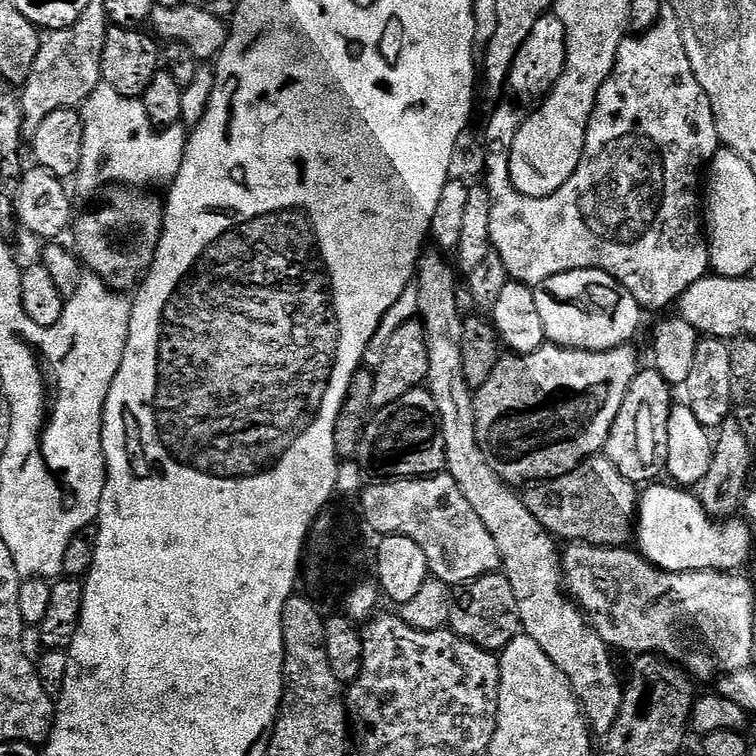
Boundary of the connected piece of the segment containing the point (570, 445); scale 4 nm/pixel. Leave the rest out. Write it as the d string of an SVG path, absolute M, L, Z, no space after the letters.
M548 342L532 353L512 354L508 356L509 360L508 357L501 358L496 363L494 374L490 374L490 378L486 378L486 386L475 389L474 392L476 437L482 454L486 454L486 462L490 462L490 470L494 470L494 474L503 477L505 483L510 486L521 486L520 484L528 486L533 482L558 478L577 468L583 460L589 460L591 456L603 453L604 443L610 434L610 426L614 426L614 418L618 418L618 410L622 410L624 403L629 400L631 392L628 391L631 390L632 383L636 380L636 367L639 366L640 360L636 357L636 352L632 347L631 343L626 343L621 344L618 348L612 348L609 352L582 352L578 348L561 348Z

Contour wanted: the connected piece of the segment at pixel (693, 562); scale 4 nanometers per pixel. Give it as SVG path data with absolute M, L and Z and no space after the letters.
M668 482L660 483L649 483L638 500L634 540L640 543L638 551L644 559L664 572L736 572L751 562L754 528L747 519L721 522L704 509L699 495Z

